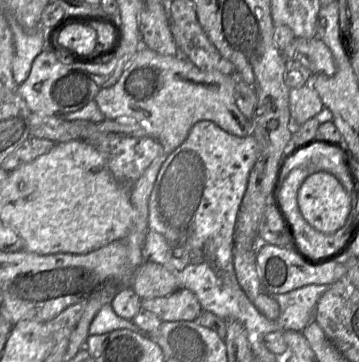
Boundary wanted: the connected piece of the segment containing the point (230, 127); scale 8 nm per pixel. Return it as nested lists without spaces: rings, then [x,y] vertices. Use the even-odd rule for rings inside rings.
[[[142,47],[111,87],[95,96],[105,119],[134,119],[162,146],[159,155],[131,187],[130,200],[134,215],[132,227],[125,238],[132,269],[145,260],[143,247],[148,232],[148,202],[157,174],[168,155],[187,138],[192,126],[199,121],[211,121],[226,132],[239,137],[251,135],[251,123],[239,110],[235,101],[237,75],[205,71],[178,55],[162,55]]]

